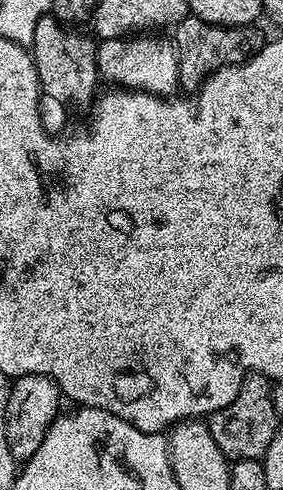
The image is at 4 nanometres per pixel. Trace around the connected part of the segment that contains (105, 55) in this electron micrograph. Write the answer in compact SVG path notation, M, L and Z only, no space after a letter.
M137 33L123 39L100 39L96 45L96 70L99 78L104 79L116 89L145 91L151 95L168 97L172 90L180 87L178 57L171 38L159 39L156 33Z

